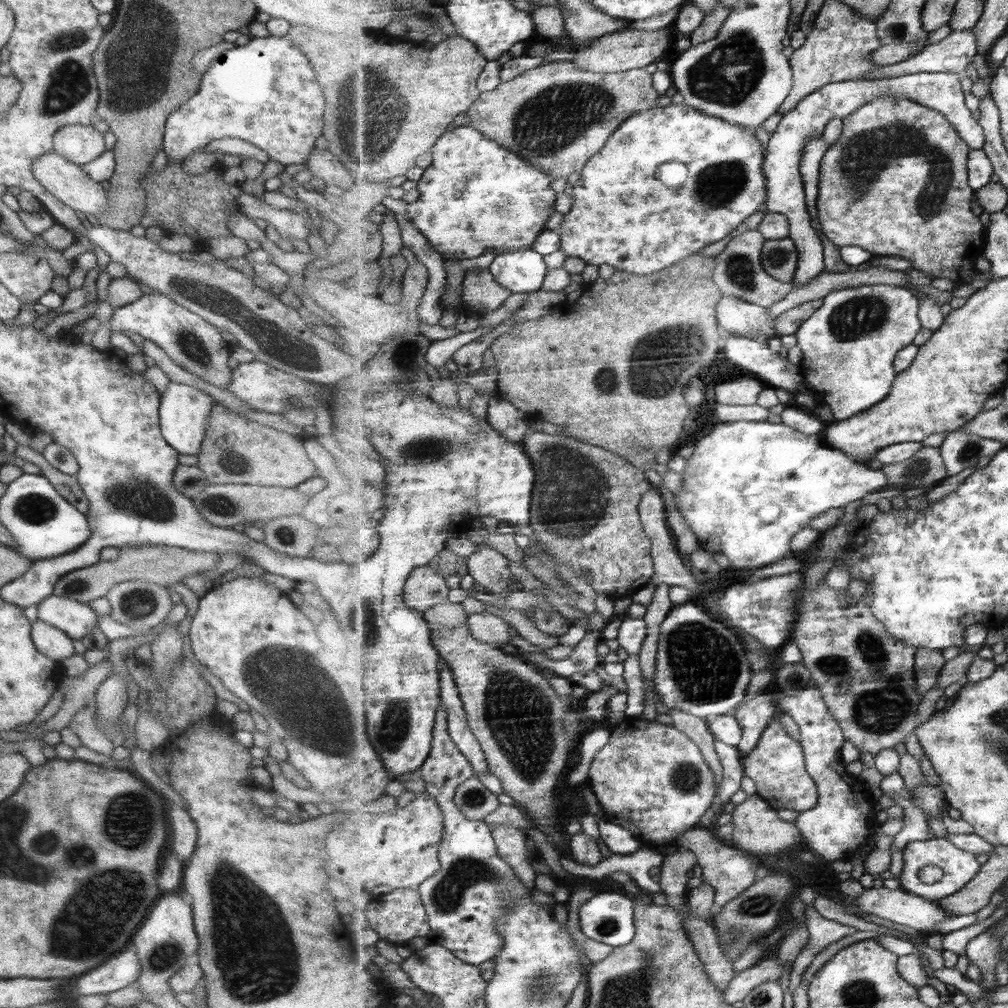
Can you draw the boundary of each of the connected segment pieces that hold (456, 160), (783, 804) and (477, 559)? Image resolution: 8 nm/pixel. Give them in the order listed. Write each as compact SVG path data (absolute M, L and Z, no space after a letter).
M472 125L449 130L432 152L434 165L426 170L419 182L421 196L416 203L409 204L408 218L445 260L478 258L480 254L494 250L501 255L522 247L533 248L540 233L546 229L548 218L558 210L558 194L552 189L552 177L544 169L524 161Z
M780 712L762 735L758 748L752 754L746 755L746 774L756 782L757 793L767 799L776 810L797 810L803 813L819 805L819 786L807 769L803 743L792 738L787 726L784 726L783 720L779 717L782 717Z
M478 545L477 551L466 558L469 574L487 587L491 594L503 597L506 590L510 590L510 559L490 545Z

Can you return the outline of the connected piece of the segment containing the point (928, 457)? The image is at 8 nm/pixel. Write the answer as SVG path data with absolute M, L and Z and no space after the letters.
M924 447L912 458L883 465L888 477L886 488L897 488L901 492L910 488L922 488L928 492L948 479L948 469L941 448Z

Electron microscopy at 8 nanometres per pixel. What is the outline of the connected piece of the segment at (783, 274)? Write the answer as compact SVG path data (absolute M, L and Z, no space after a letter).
M793 238L768 240L763 250L766 271L784 283L795 282L800 268L800 255Z

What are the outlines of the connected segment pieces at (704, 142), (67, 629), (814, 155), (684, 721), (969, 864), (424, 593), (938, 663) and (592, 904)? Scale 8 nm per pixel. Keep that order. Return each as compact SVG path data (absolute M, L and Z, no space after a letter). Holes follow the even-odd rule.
M684 102L671 104L667 107L656 107L649 111L639 112L632 119L628 119L624 125L610 138L608 145L601 154L596 154L591 162L588 162L586 170L583 171L583 177L575 185L575 202L574 210L565 216L559 230L561 231L561 250L567 257L581 258L586 264L594 264L600 267L604 264L610 264L617 271L626 271L634 275L647 276L660 273L664 270L674 268L676 264L686 260L688 257L698 255L705 246L716 244L730 236L738 226L742 226L750 216L762 210L762 206L767 203L769 198L769 180L765 172L767 156L764 156L764 146L756 138L754 130L750 127L738 125L737 122L728 122L723 118L710 116L704 111L698 110L695 106L690 106ZM668 162L684 162L690 166L690 180L686 182L684 188L674 190L660 182L656 178L658 168Z
M54 594L38 603L38 621L62 630L74 641L82 640L98 626L98 617L88 603Z
M824 135L816 136L806 146L806 154L802 158L802 176L806 181L807 202L812 215L812 226L814 226L818 234L823 233L818 207L821 190L821 171L824 158L830 148L828 142L824 140Z
M672 708L670 715L674 725L684 731L694 742L697 742L703 751L708 765L715 770L717 783L725 783L725 768L717 750L717 738L710 726L710 720L694 716L678 708Z
M934 837L925 841L910 842L903 850L903 854L905 866L899 879L901 888L912 895L926 897L935 901L951 897L954 894L959 894L983 869L983 864L978 862L976 854L956 846L955 843L948 838ZM932 865L939 866L944 870L944 877L935 884L924 884L924 882L920 880L920 872L922 872L924 866Z
M429 565L415 568L405 589L408 606L422 614L448 601L450 592L452 588L446 584L446 578Z
M926 648L919 650L917 655L918 690L923 697L940 683L946 665L946 656L942 650L926 650Z
M596 893L580 907L580 918L583 931L592 940L615 947L630 944L637 933L634 900L626 893Z

